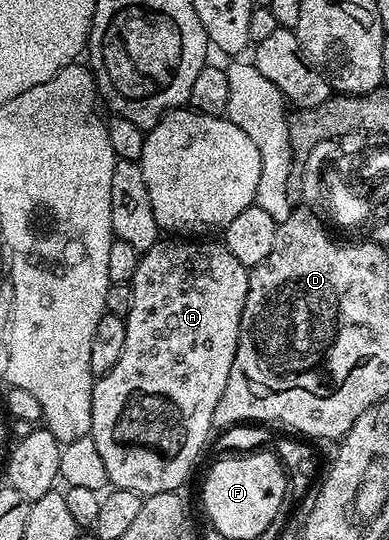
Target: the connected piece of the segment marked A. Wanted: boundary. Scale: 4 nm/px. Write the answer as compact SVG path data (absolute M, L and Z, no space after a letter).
M167 236L153 244L153 248L142 251L137 272L130 283L133 292L132 306L129 308L125 328L125 349L117 364L109 368L109 372L98 375L94 379L93 404L91 405L91 433L89 437L97 444L97 452L101 452L101 460L105 463L107 481L114 489L137 492L144 496L157 492L178 491L179 485L191 474L207 437L213 434L213 408L217 408L217 400L221 400L221 392L225 392L225 383L229 381L229 368L233 368L233 356L237 356L237 340L241 332L241 312L245 308L245 296L249 292L249 270L229 252L222 241L215 242L183 242L182 237Z

